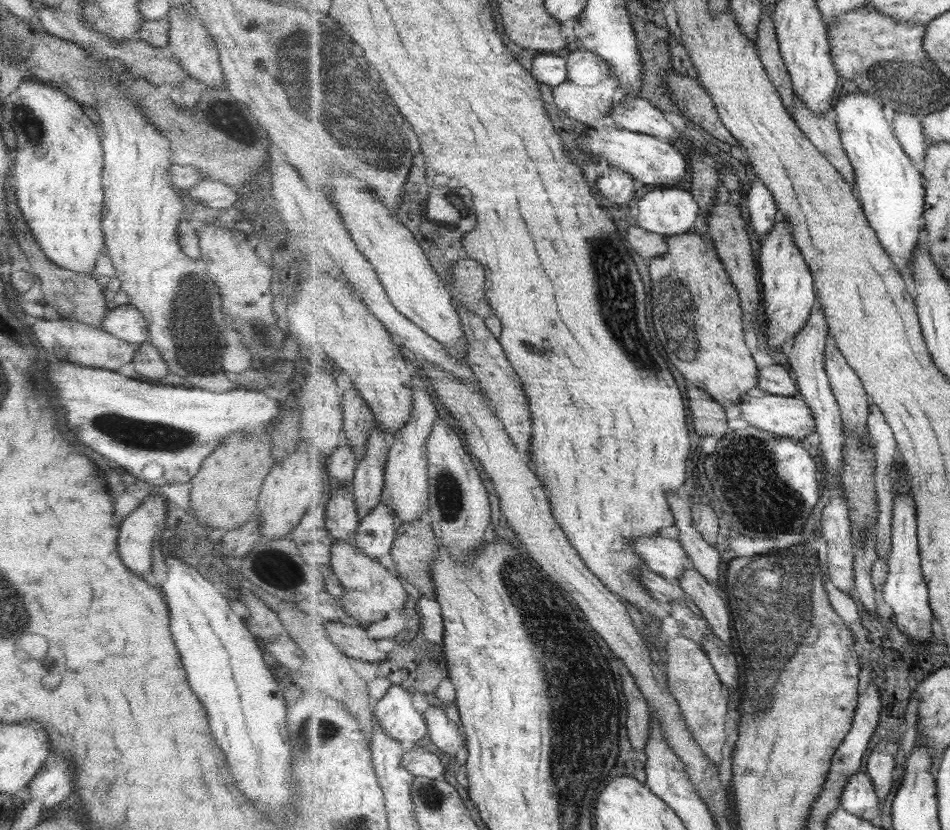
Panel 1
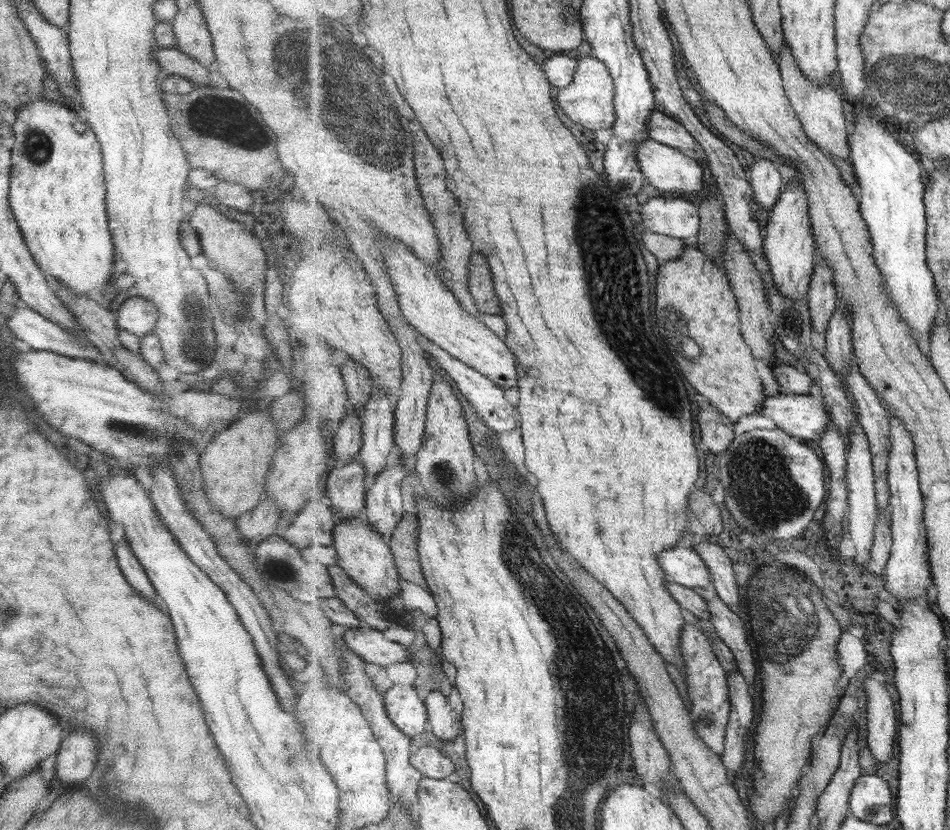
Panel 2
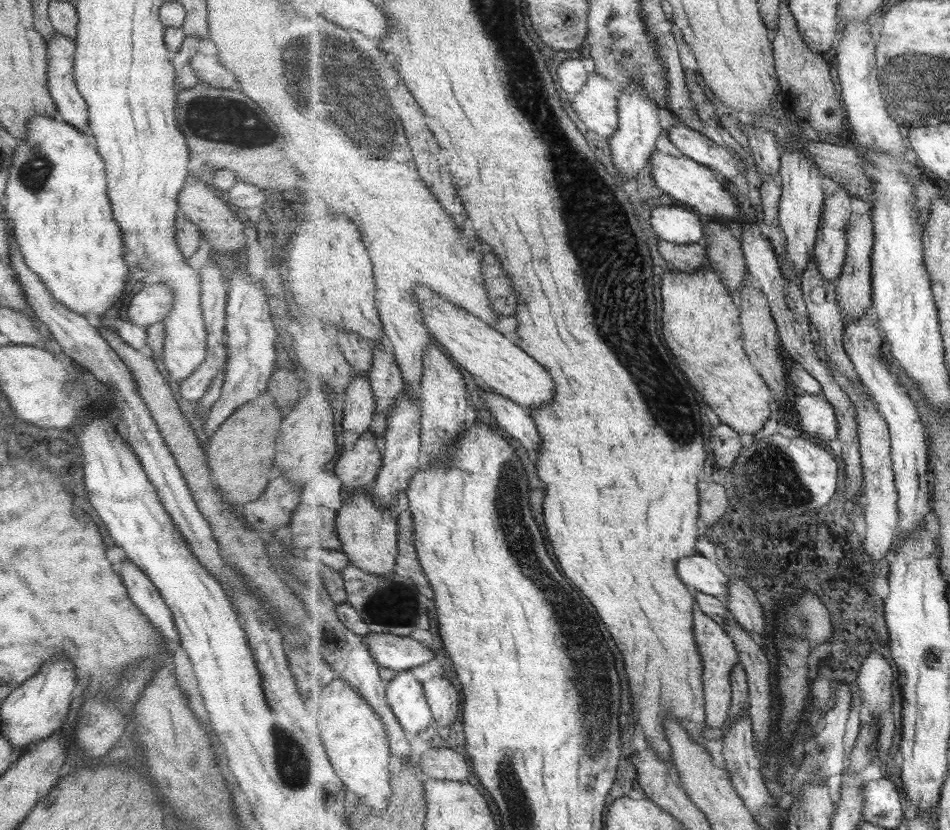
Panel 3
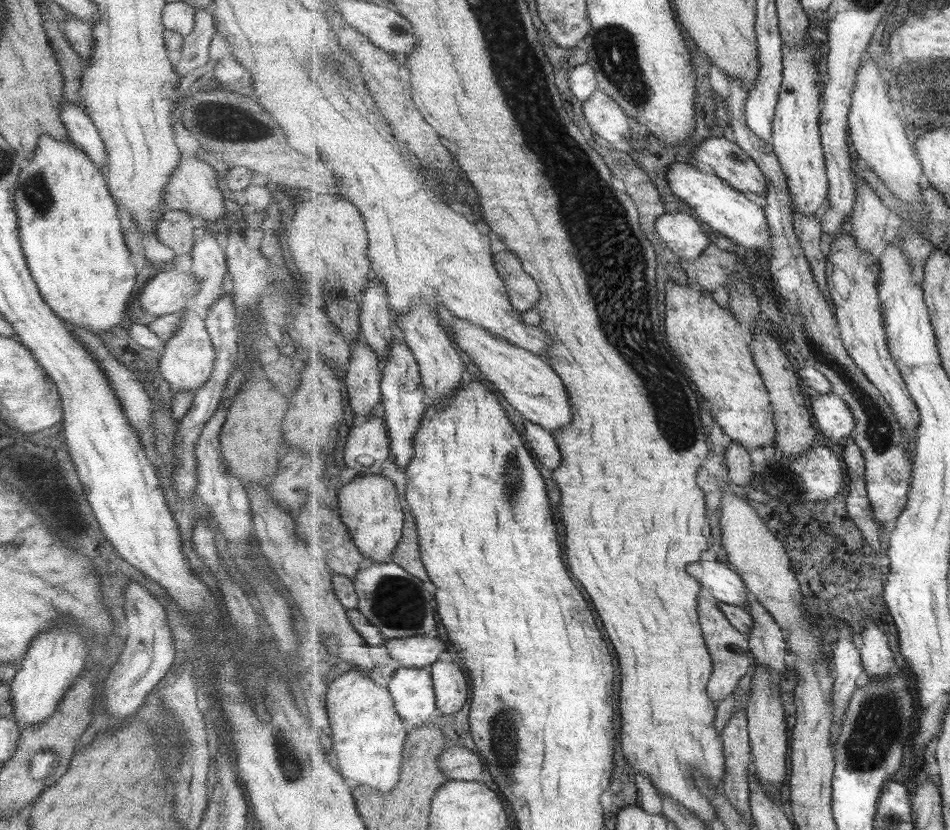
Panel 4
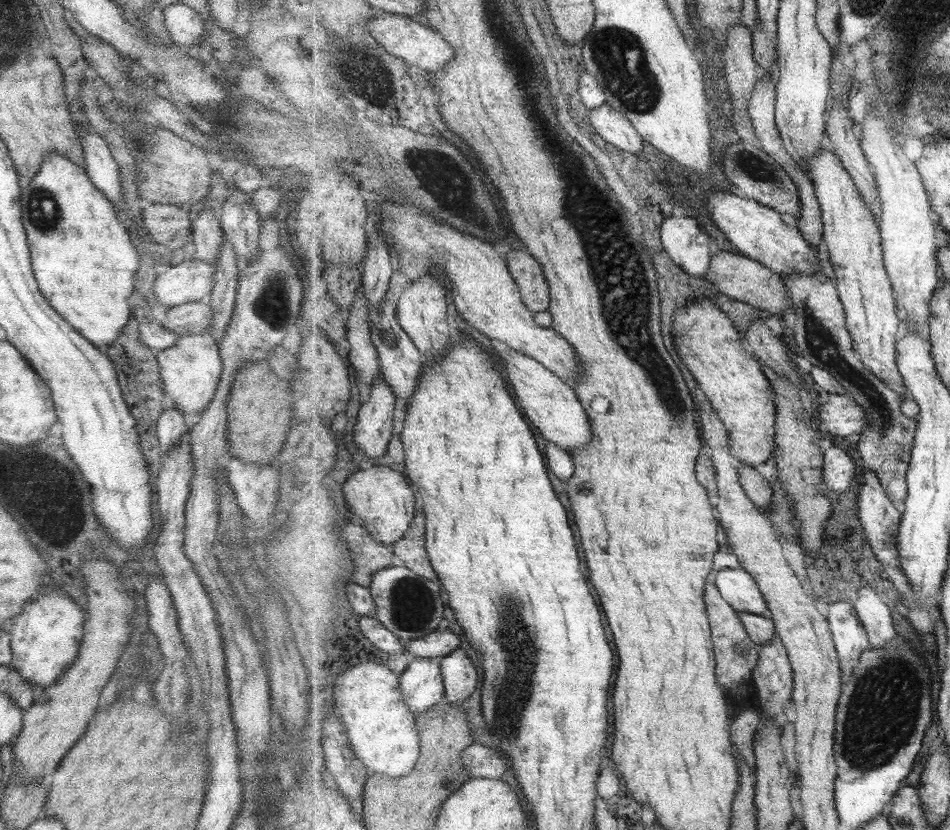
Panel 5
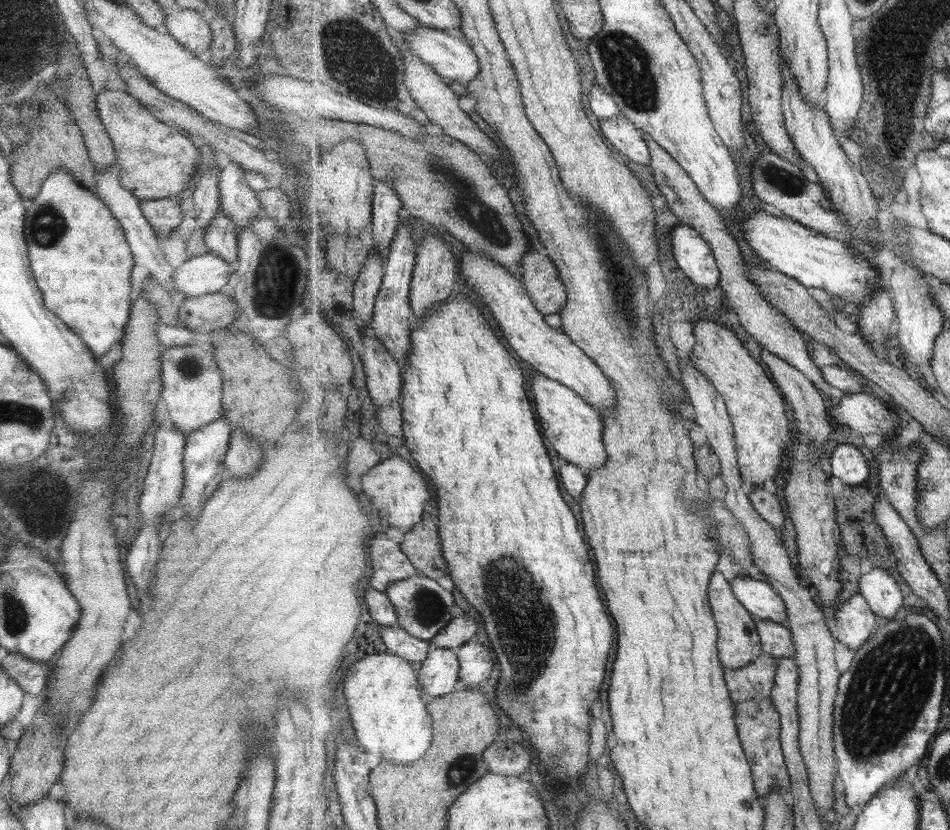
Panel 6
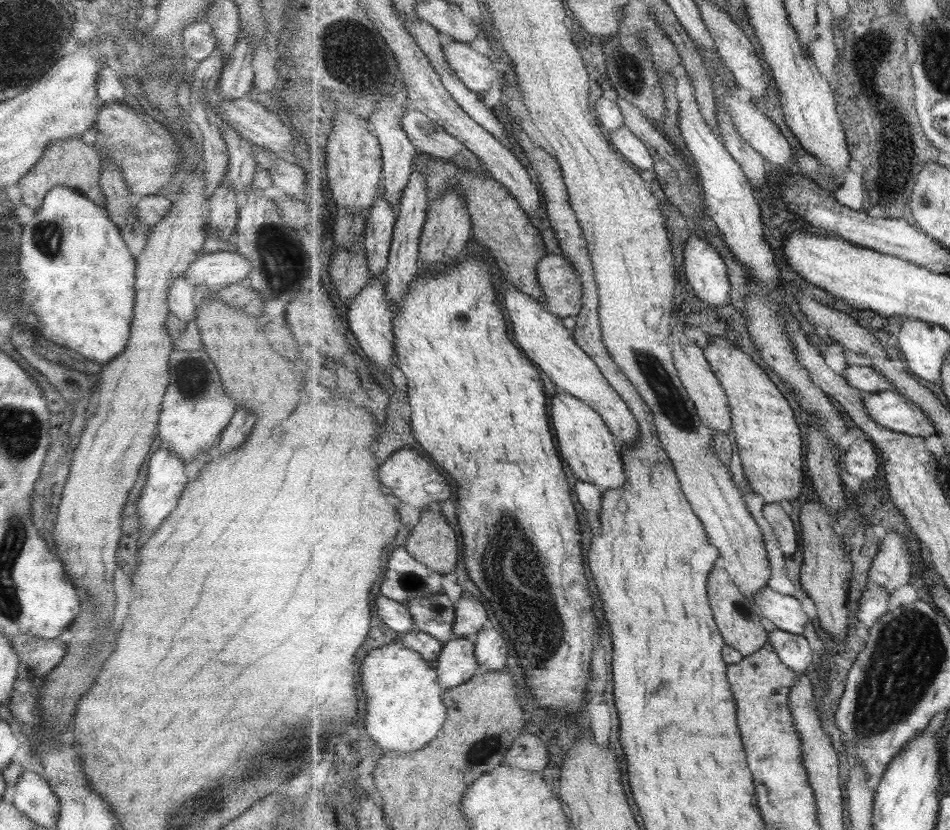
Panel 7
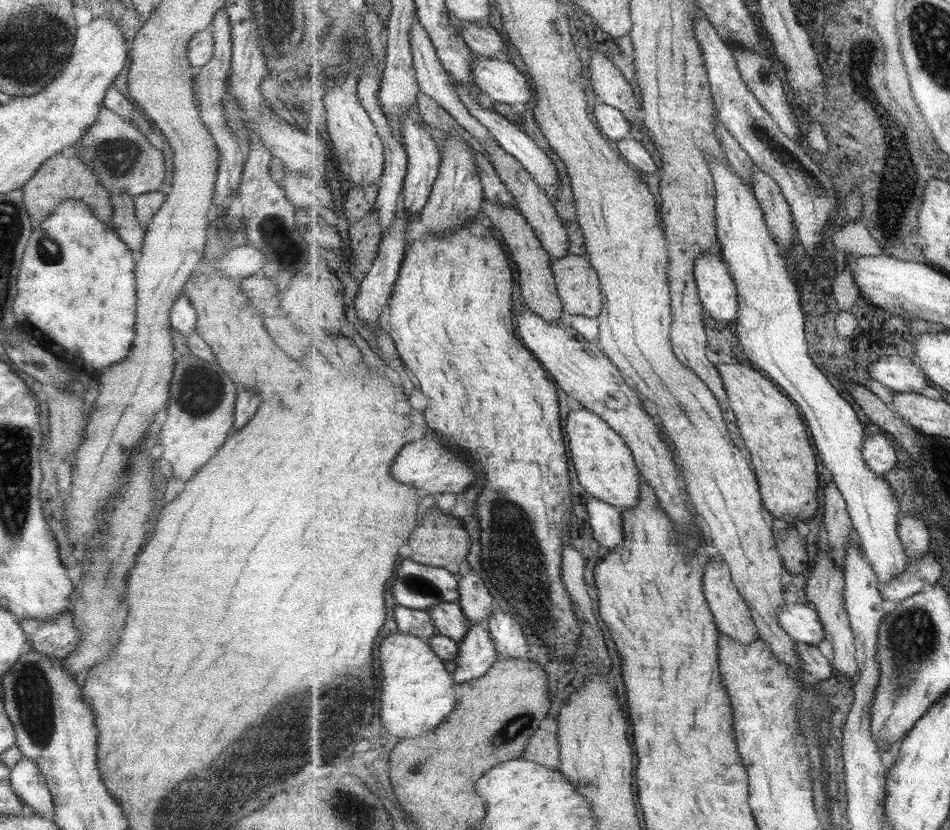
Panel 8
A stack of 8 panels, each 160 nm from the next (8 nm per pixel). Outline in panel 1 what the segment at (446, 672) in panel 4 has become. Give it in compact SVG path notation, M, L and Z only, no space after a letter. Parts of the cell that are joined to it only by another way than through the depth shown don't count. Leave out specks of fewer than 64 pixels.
M429 706L425 712L430 740L446 755L455 758L466 746L459 724L449 720L445 707Z

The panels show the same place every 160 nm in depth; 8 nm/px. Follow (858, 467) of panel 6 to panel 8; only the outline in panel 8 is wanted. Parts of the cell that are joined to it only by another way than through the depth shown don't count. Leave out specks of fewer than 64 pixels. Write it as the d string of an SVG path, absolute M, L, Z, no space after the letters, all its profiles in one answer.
M887 434L867 435L863 445L863 456L877 474L885 474L897 466L895 440Z

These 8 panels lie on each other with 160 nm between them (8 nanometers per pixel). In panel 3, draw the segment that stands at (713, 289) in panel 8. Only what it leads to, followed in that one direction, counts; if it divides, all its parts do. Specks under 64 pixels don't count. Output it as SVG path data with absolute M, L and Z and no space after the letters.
M682 205L657 206L651 224L659 238L675 244L697 244L703 241L706 219Z

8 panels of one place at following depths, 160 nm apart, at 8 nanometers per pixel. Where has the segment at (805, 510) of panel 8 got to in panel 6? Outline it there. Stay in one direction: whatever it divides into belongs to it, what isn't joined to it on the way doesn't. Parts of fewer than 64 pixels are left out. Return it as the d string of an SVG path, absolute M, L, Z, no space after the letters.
M708 314L695 320L693 332L697 342L690 360L726 400L734 424L740 471L743 478L753 486L749 493L751 502L765 520L782 529L785 522L783 504L775 493L771 494L762 486L763 482L773 480L781 472L785 454L788 453L792 432L783 406L787 400L777 390L776 381L762 362L751 354L750 349L735 332L719 324L715 315L713 319Z

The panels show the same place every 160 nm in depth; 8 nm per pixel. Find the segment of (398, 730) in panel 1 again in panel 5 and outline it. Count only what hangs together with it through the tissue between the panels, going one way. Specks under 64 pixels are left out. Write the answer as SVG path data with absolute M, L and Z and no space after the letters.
M441 657L418 658L400 676L400 691L411 712L427 712L445 700L442 663Z

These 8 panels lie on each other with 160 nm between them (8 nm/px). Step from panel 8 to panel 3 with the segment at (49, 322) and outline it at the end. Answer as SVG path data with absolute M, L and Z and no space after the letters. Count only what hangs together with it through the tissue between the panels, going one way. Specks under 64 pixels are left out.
M31 116L27 120L27 130L25 130L25 138L16 140L16 146L12 149L11 170L9 170L9 178L3 189L1 198L2 212L7 224L12 230L15 246L21 254L27 268L34 272L43 283L45 290L67 310L75 312L75 314L85 316L89 312L103 316L104 312L119 298L121 290L126 283L123 278L127 274L127 268L123 264L121 258L121 248L123 247L122 238L119 236L119 228L115 226L111 214L110 204L106 195L106 176L104 172L104 162L99 153L93 146L92 139L89 135L75 130L73 126L59 121L57 118L45 118L45 116Z

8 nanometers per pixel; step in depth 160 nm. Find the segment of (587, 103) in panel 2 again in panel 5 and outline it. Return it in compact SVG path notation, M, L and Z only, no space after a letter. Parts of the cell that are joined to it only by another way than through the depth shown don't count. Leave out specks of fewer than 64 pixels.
M608 103L589 111L591 126L609 148L616 148L629 159L643 153L645 140L625 114L621 114Z

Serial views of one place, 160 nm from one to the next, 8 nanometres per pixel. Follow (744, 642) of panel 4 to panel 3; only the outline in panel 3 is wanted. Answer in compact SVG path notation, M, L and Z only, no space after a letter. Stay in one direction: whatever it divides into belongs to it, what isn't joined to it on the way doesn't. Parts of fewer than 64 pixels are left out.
M698 606L694 607L694 633L695 640L699 645L699 653L703 657L703 686L706 692L706 717L707 725L711 729L723 730L727 719L730 717L730 710L733 705L731 671L733 667L741 662L739 651L735 649L734 640L731 640L725 626L711 619L701 611Z

